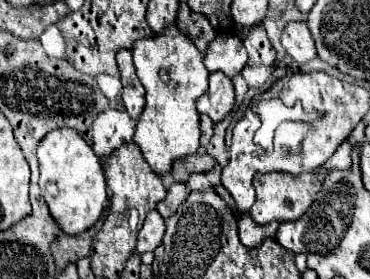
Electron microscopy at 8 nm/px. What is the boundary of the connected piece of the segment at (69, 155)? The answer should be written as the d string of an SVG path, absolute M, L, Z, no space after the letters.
M72 128L52 130L38 144L40 162L40 190L50 208L50 214L66 234L80 234L92 228L102 216L108 194L106 178L100 158L94 154L90 144Z

